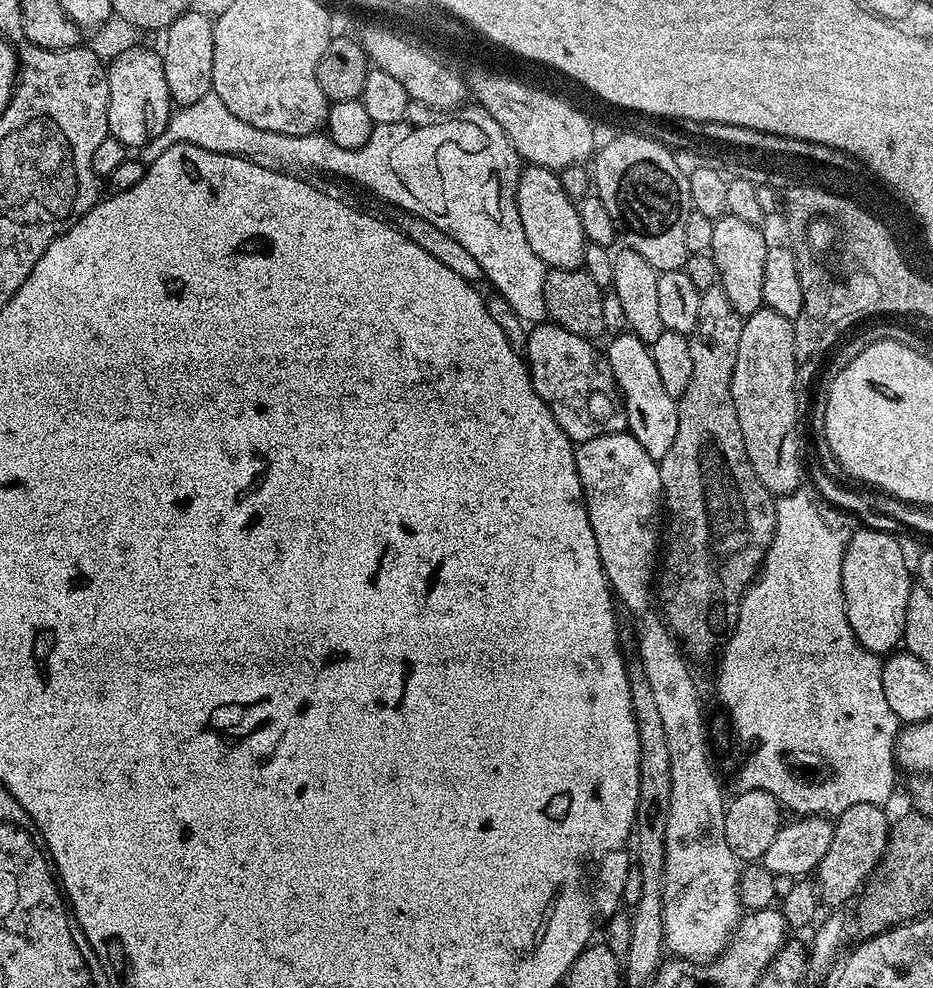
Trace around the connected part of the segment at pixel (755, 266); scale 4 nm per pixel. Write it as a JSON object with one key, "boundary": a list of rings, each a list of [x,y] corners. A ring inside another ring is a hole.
{"boundary":[[[727,214],[713,223],[714,238],[712,239],[711,256],[718,266],[719,285],[727,294],[732,307],[741,317],[748,317],[764,304],[764,271],[768,265],[768,246],[764,232],[756,229],[757,225],[750,220]]]}

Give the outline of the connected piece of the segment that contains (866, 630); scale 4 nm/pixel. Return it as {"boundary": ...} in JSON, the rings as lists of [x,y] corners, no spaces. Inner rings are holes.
{"boundary":[[[857,527],[848,539],[842,558],[842,590],[850,630],[854,630],[854,638],[858,638],[863,648],[884,658],[901,647],[906,622],[906,602],[910,602],[912,587],[914,587],[914,576],[910,571],[910,560],[904,557],[899,542],[888,532],[879,532],[876,528]]]}

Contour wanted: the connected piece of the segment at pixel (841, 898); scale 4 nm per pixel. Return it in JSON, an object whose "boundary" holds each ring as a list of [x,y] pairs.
{"boundary":[[[859,804],[835,817],[830,850],[826,850],[814,873],[818,895],[825,905],[846,903],[867,885],[875,873],[884,858],[884,851],[888,849],[890,819],[884,811],[879,804]]]}

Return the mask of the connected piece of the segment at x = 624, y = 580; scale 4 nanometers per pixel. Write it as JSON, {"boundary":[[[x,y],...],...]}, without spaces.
{"boundary":[[[624,431],[604,433],[581,443],[576,448],[576,469],[583,502],[588,508],[590,526],[594,530],[594,542],[598,542],[598,554],[602,570],[608,579],[608,587],[612,589],[615,599],[621,605],[624,603],[632,612],[647,613],[648,603],[651,600],[653,603],[654,600],[654,573],[658,568],[658,549],[662,544],[664,487],[659,463],[652,460],[650,454],[646,454],[646,450],[642,450],[642,446],[633,438],[631,432]]]}

